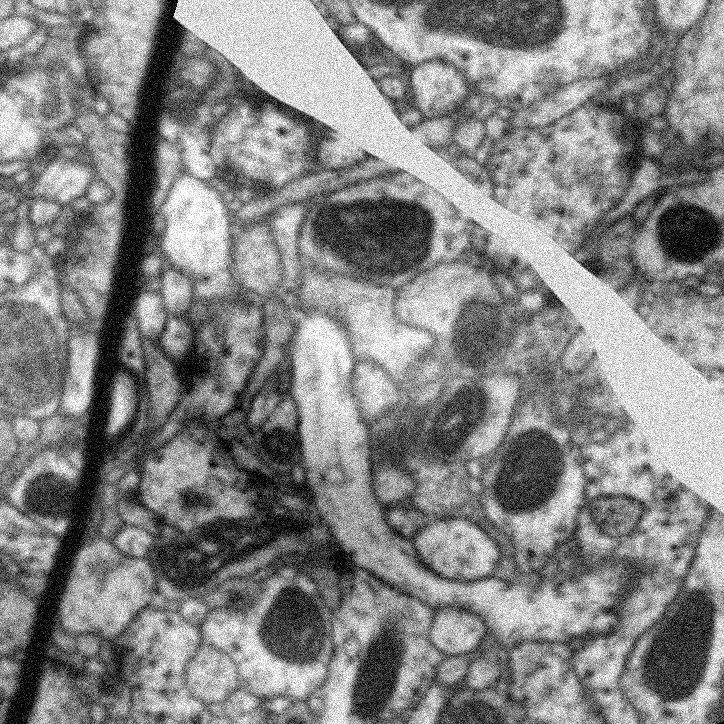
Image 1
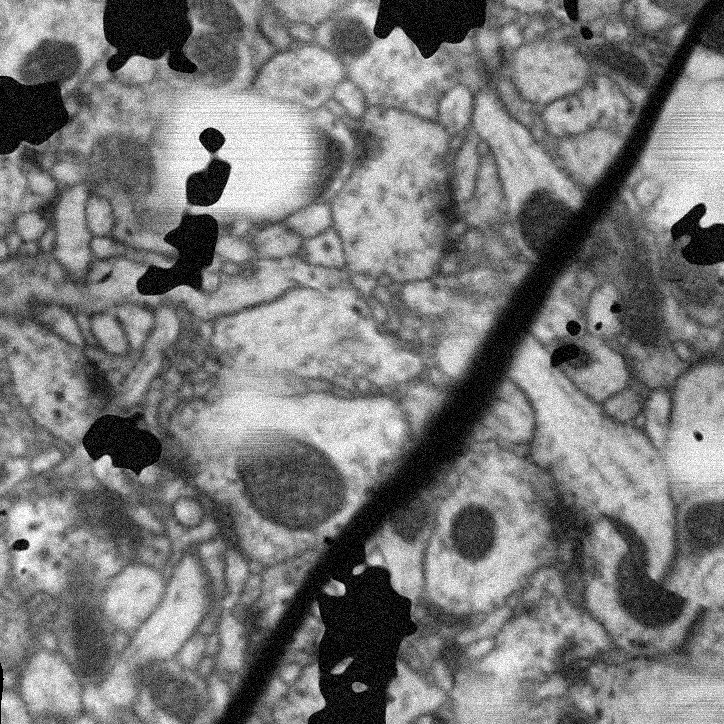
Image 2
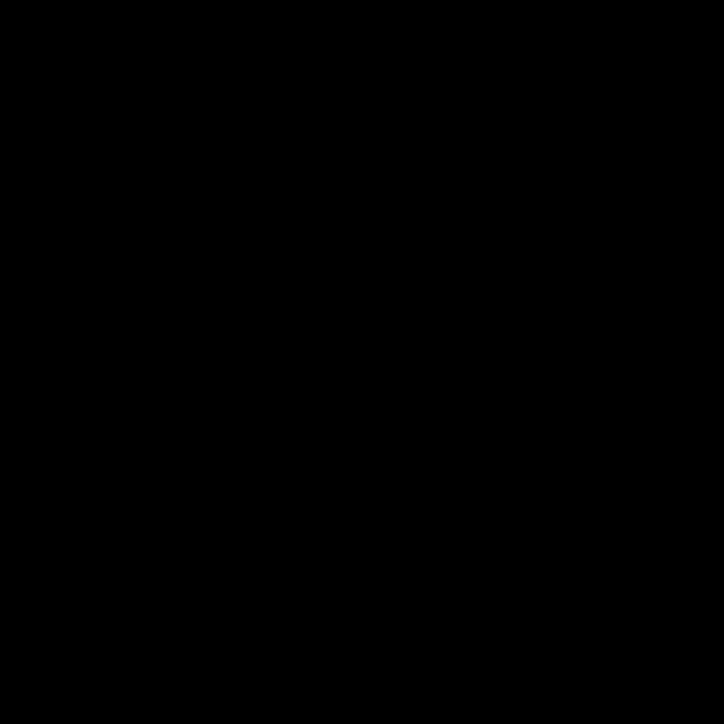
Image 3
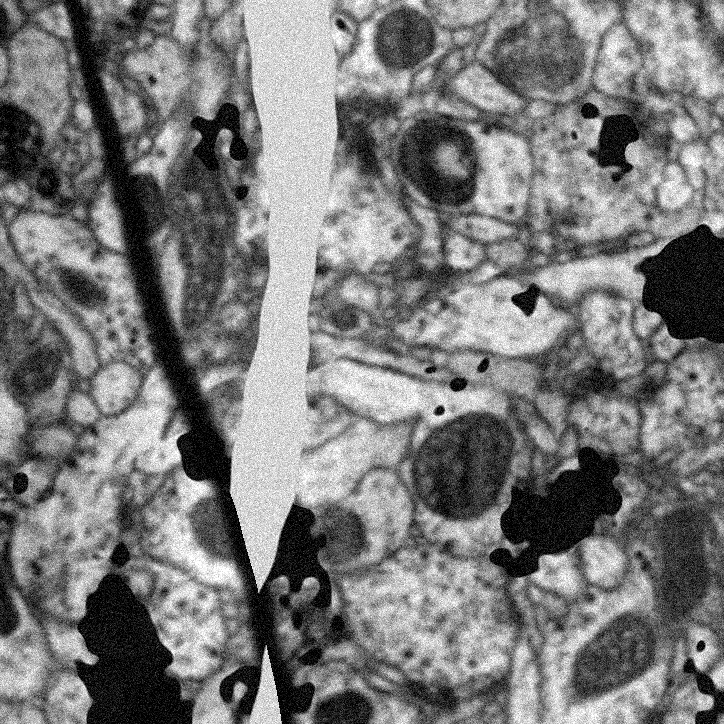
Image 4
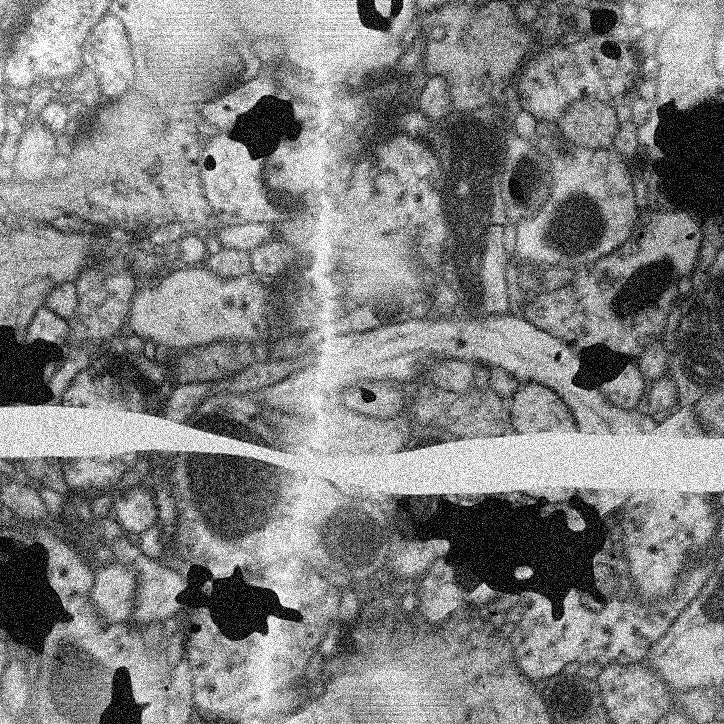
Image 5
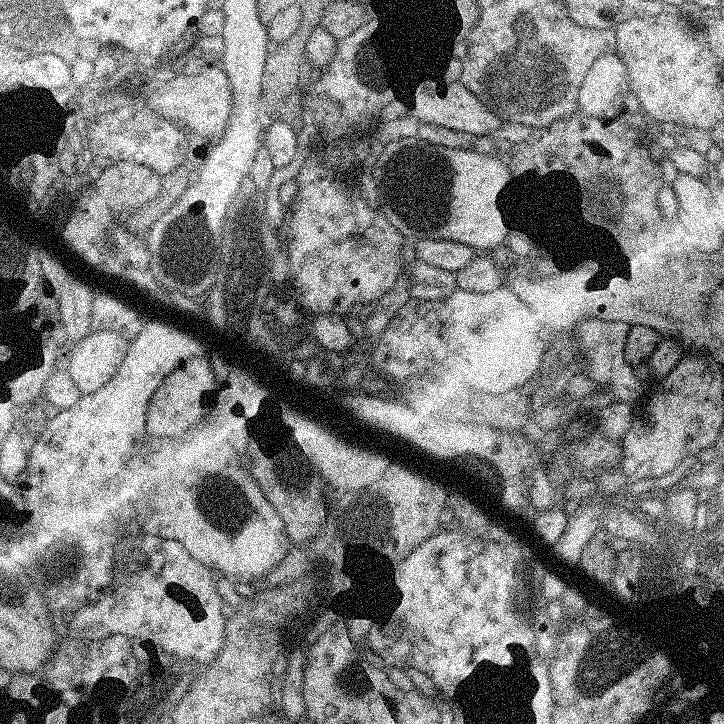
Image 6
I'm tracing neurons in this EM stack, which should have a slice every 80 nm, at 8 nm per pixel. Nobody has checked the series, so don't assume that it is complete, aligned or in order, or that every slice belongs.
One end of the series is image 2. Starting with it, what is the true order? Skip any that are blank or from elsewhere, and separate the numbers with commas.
2, 6, 4, 5, 1

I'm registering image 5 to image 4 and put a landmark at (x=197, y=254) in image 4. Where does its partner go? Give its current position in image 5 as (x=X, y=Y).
(x=475, y=241)

